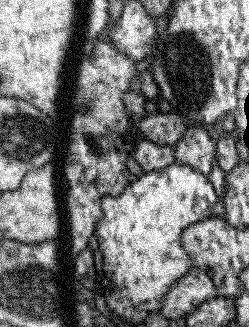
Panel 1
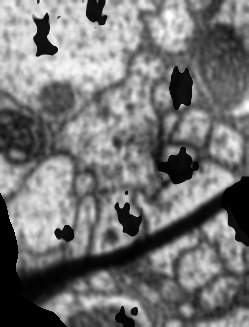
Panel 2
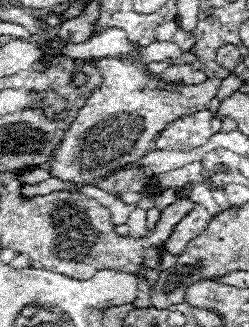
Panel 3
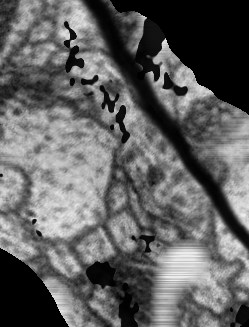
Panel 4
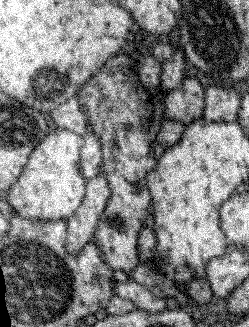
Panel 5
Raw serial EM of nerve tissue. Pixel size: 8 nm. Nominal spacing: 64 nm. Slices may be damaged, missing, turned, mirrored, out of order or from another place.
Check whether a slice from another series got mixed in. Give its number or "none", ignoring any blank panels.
3

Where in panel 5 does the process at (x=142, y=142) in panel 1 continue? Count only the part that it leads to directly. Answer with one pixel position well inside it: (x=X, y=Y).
(x=170, y=133)

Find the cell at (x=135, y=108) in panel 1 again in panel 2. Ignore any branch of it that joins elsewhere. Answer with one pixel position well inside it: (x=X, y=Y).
(x=162, y=94)

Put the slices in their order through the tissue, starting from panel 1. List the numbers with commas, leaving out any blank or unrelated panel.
1, 2, 4, 5

